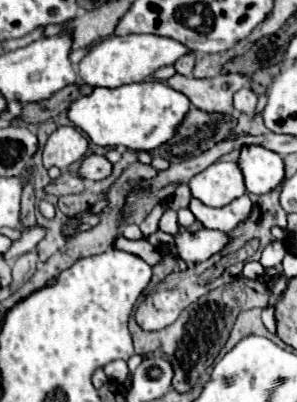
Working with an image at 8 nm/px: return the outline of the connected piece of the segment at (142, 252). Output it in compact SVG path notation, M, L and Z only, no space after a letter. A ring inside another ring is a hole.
M118 235L112 243L114 249L120 249L120 251L126 251L126 253L132 253L136 257L140 257L142 261L146 261L148 265L156 265L160 259L162 259L162 251L154 245L150 245L148 241L144 239L138 239L138 241L130 241L130 239L124 239L122 235Z

